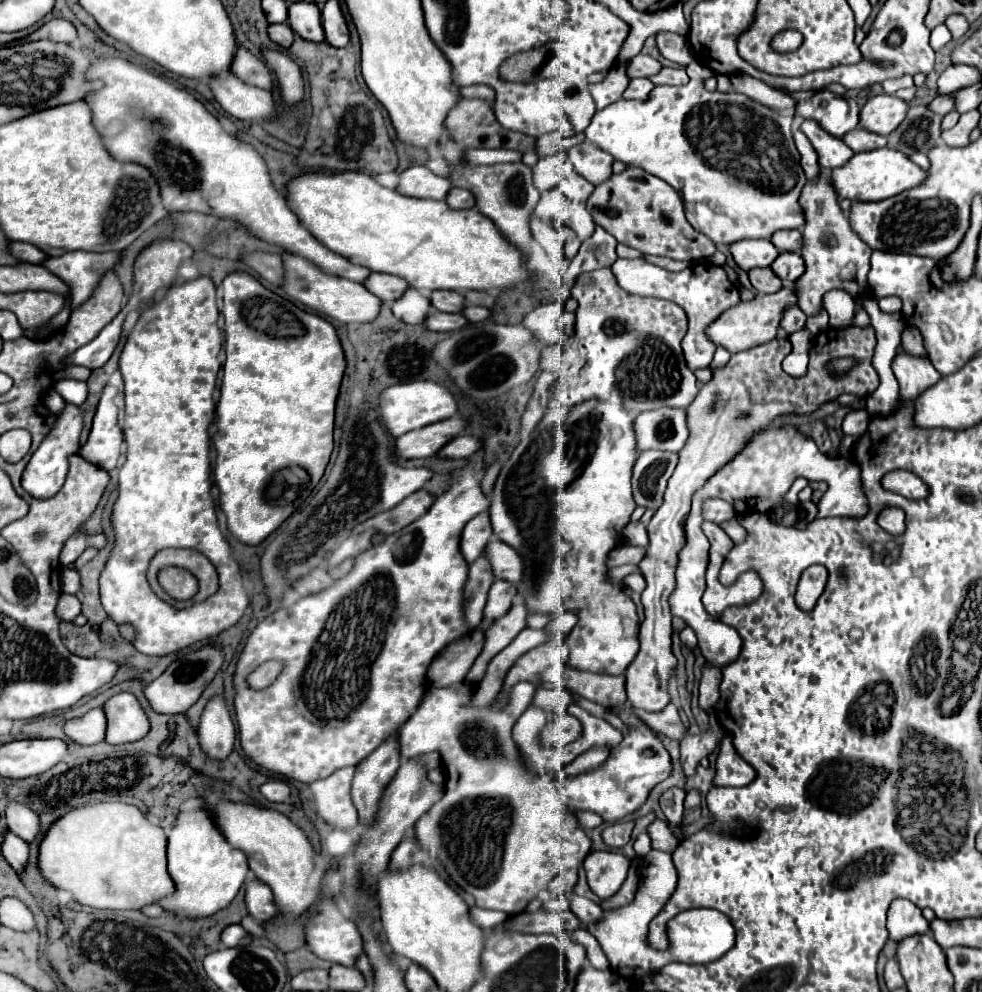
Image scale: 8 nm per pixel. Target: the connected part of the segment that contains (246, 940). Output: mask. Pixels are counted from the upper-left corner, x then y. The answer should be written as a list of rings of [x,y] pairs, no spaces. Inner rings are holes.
[[[232,924],[222,932],[222,944],[226,948],[234,948],[234,946],[248,946],[252,940],[252,936],[240,926],[240,924]]]

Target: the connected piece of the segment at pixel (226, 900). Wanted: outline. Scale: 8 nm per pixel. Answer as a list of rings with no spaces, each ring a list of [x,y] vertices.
[[[202,806],[184,810],[178,814],[178,822],[168,836],[168,872],[176,884],[176,890],[168,898],[162,898],[160,906],[176,918],[204,918],[204,916],[216,914],[218,910],[226,908],[234,900],[234,896],[238,894],[240,886],[246,880],[248,860],[246,860],[244,852],[230,848],[230,844],[226,844],[224,836],[218,832],[218,828],[212,822],[214,820]]]

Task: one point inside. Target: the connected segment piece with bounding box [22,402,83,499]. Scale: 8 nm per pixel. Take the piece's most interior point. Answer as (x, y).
(46, 471)

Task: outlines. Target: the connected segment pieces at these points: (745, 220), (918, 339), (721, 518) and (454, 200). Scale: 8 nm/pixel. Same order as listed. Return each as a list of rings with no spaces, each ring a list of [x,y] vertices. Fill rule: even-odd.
[[[696,60],[690,62],[686,70],[690,76],[686,86],[654,86],[646,100],[620,98],[598,110],[584,130],[584,136],[604,152],[612,154],[614,160],[642,168],[674,186],[684,200],[688,222],[714,244],[732,244],[746,238],[770,239],[778,230],[800,230],[804,226],[804,212],[798,198],[806,184],[806,176],[792,140],[792,118],[754,102],[744,94],[708,92],[702,82],[712,76],[712,72]]]
[[[906,326],[902,332],[902,346],[906,348],[906,352],[910,352],[912,356],[926,356],[926,348],[924,348],[924,340],[918,328]]]
[[[719,498],[708,499],[703,504],[703,517],[705,520],[722,524],[730,518],[736,518],[734,504]]]
[[[452,188],[452,192],[446,196],[446,202],[454,210],[474,208],[474,196],[470,190],[464,190],[464,188]]]

